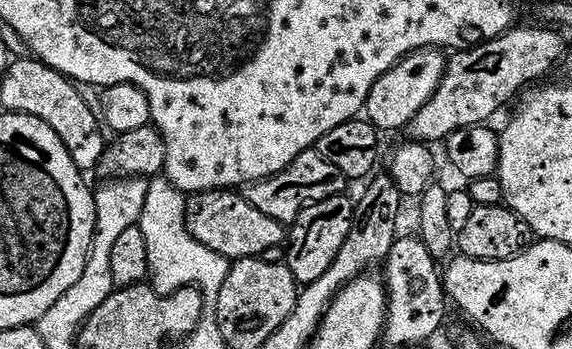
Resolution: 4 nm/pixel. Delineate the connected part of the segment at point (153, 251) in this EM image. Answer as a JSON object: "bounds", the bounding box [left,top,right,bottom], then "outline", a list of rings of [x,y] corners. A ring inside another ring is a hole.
{"bounds":[138,180,230,298],"outline":[[[165,180],[150,183],[145,208],[138,222],[145,239],[148,285],[160,298],[173,295],[187,285],[194,285],[206,295],[217,296],[228,278],[230,259],[203,246],[189,235],[186,227],[175,226],[174,220],[181,219],[187,208],[188,195],[176,183],[173,184]]]}

